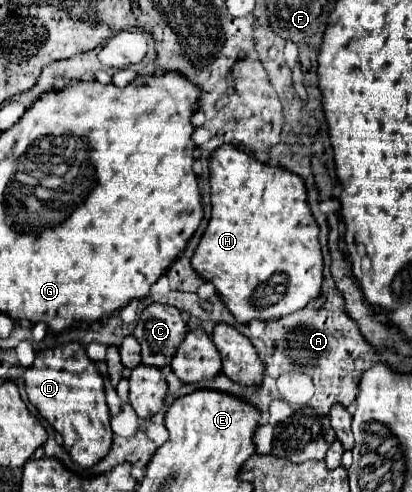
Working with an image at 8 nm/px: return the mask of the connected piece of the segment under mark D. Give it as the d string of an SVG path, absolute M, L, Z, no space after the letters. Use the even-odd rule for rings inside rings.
M71 342L57 350L37 352L35 364L25 370L25 390L29 402L63 436L63 448L75 464L91 468L107 456L113 442L113 430L109 424L103 378L79 342Z

